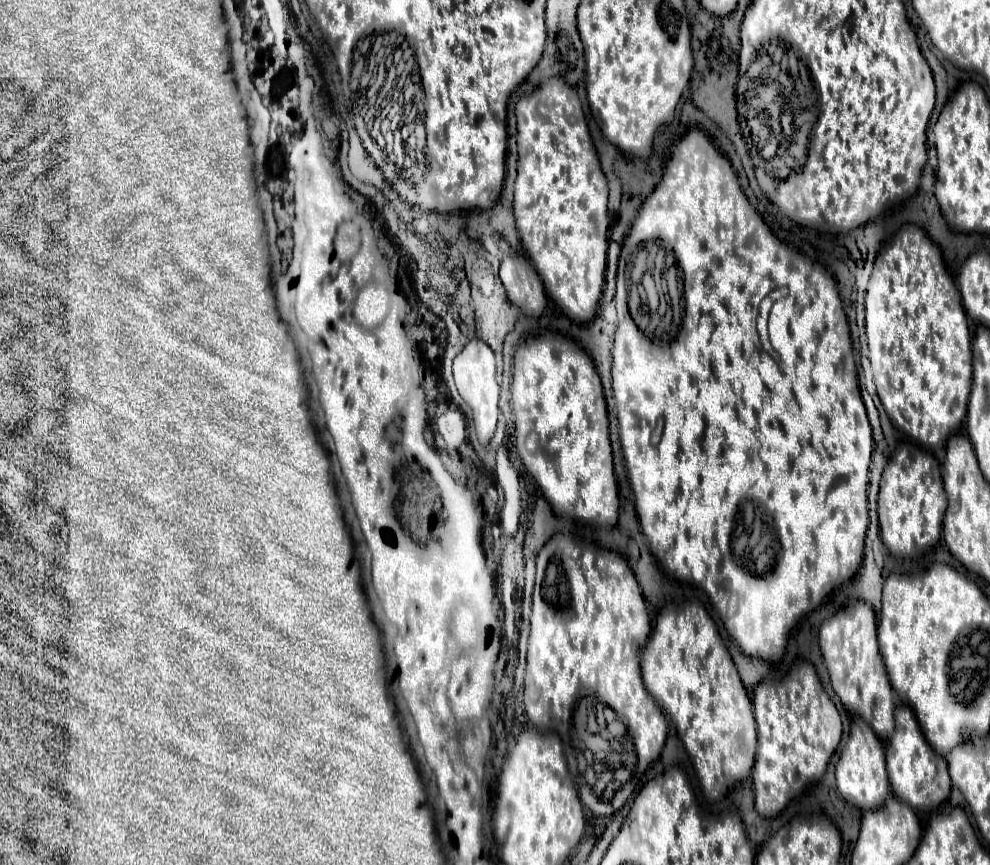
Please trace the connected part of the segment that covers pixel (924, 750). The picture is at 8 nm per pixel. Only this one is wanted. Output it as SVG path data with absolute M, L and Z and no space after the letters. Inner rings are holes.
M903 703L895 709L895 731L887 741L887 771L893 795L911 805L915 811L933 809L949 797L951 779L947 763L933 751L933 747L929 747L929 743L925 743L921 727L917 727L917 719L913 719L913 711L909 711Z

